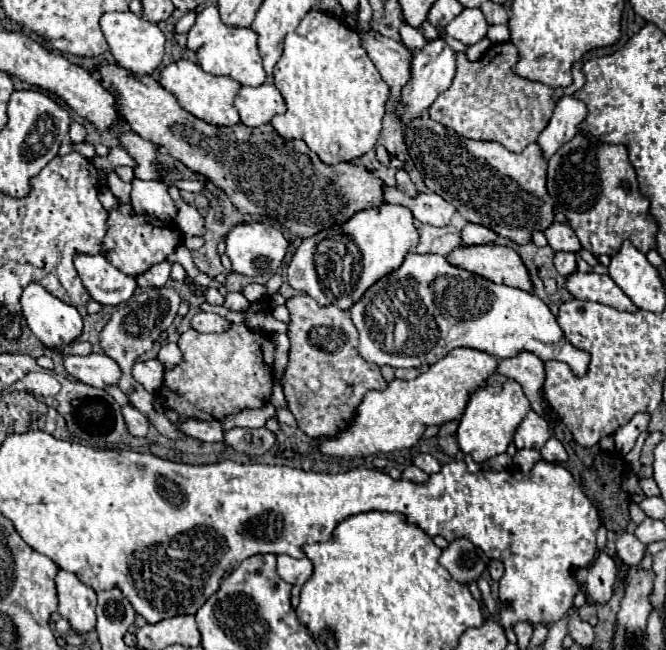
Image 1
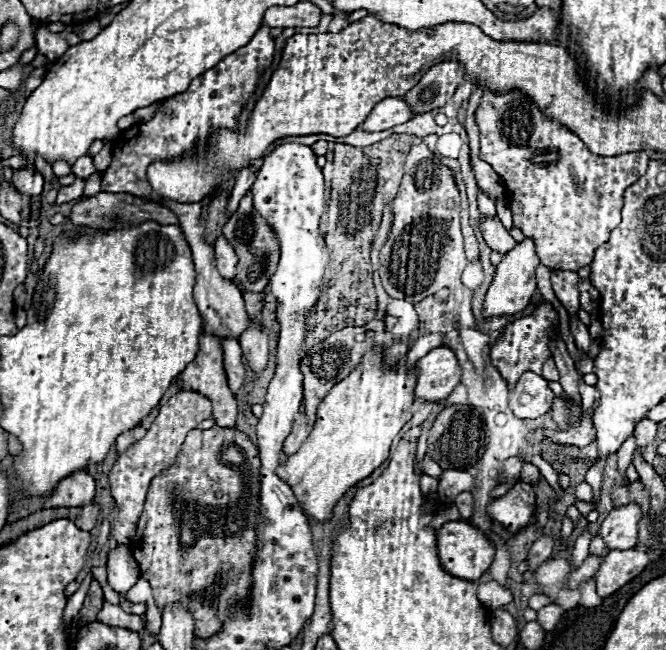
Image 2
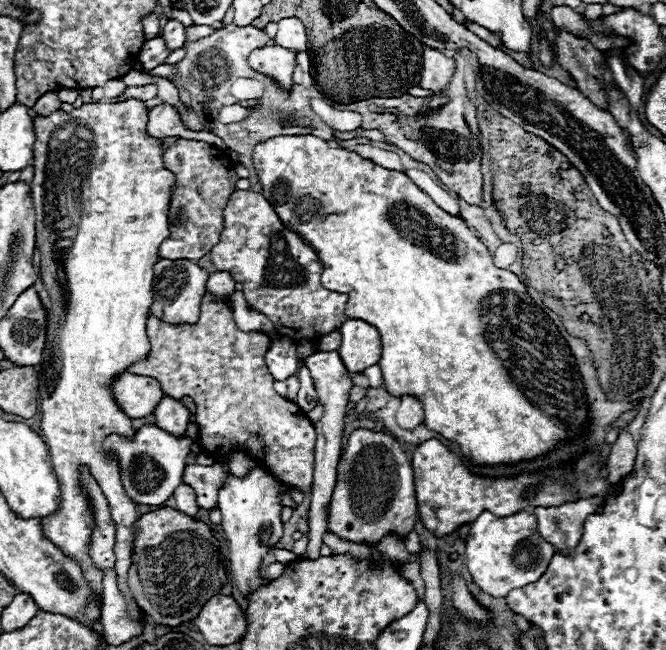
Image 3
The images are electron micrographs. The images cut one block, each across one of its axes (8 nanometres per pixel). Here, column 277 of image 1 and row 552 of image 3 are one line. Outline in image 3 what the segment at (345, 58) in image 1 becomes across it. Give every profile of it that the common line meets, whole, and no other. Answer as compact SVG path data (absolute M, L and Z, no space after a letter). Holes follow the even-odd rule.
M140 100L124 102L98 102L74 108L70 114L56 110L46 118L34 116L36 144L34 144L34 178L30 182L30 192L36 210L36 252L34 270L38 280L34 288L48 314L48 336L46 350L40 364L40 408L42 408L42 436L50 450L54 472L58 474L62 490L62 506L56 514L42 518L44 534L62 548L66 556L80 560L86 580L100 594L102 592L102 572L98 572L88 556L88 542L92 534L92 516L88 500L82 494L78 466L88 466L90 474L96 478L104 496L108 498L112 520L118 528L116 544L116 572L118 586L126 596L128 610L134 618L140 616L140 608L132 598L128 588L128 568L132 560L132 524L138 520L136 504L126 496L118 464L106 460L102 452L102 440L108 434L132 436L134 428L130 418L116 406L110 396L108 384L116 374L126 372L126 368L146 358L148 338L146 338L146 314L152 304L152 278L154 264L158 262L158 248L170 236L168 230L168 208L174 190L174 174L164 168L162 154L164 148L160 140L146 134L148 108Z

